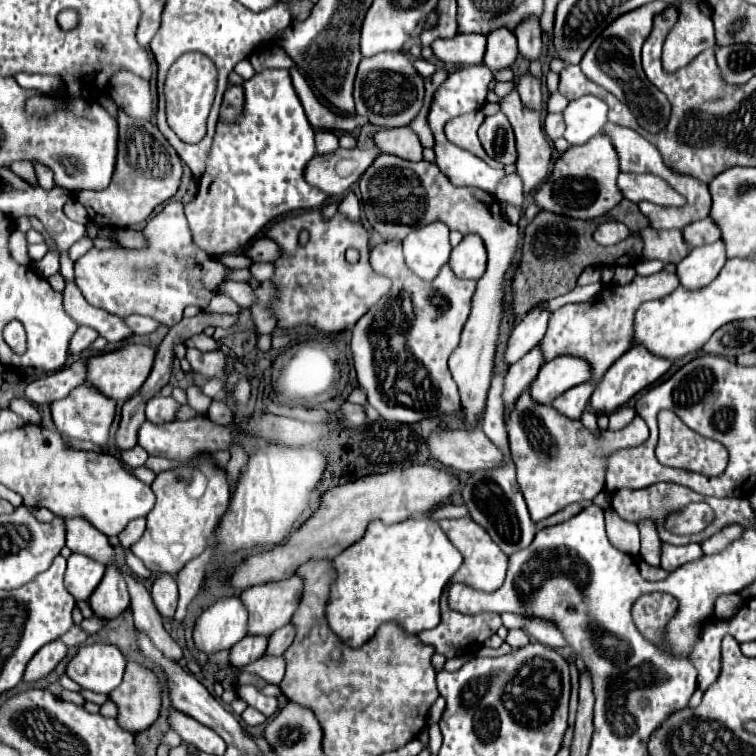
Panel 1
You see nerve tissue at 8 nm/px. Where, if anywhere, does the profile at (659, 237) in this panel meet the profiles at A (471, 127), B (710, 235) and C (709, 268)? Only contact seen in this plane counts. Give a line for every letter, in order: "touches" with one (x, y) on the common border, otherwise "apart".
A: apart
B: touches (685, 239)
C: touches (684, 257)

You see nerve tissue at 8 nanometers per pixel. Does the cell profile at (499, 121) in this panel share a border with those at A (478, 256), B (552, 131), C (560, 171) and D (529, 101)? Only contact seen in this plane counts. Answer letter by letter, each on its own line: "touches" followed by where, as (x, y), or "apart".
A: apart
B: apart
C: apart
D: apart

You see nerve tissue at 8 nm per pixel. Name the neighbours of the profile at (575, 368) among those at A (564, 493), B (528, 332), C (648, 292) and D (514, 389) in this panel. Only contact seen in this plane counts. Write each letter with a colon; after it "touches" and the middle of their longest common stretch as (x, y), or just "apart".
A: touches (537, 401)
B: apart
C: touches (579, 357)
D: touches (537, 375)

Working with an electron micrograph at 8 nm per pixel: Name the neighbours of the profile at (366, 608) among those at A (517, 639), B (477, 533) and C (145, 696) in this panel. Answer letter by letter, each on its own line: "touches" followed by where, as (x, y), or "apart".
A: apart
B: touches (454, 546)
C: apart

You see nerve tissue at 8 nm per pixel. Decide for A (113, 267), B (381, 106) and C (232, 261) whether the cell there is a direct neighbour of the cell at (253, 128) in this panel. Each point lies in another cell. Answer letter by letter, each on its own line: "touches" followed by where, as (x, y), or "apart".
A: touches (193, 236)
B: apart
C: touches (230, 253)

